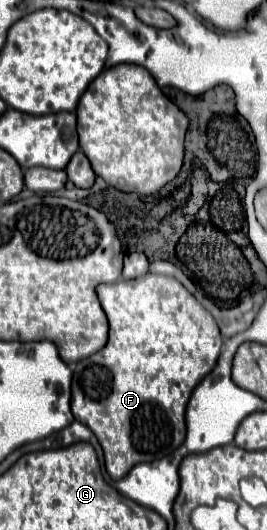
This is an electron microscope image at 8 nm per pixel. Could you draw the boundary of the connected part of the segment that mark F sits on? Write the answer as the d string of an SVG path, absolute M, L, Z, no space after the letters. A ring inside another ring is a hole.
M147 272L135 280L119 280L113 284L99 284L97 286L97 298L101 302L101 308L109 320L109 340L105 344L105 348L101 348L97 354L79 360L73 366L73 382L71 382L71 412L75 416L75 420L79 420L81 424L89 426L93 430L93 434L97 436L103 454L105 454L105 468L109 472L109 476L113 480L123 478L135 464L139 462L151 462L151 460L159 460L165 458L169 454L175 452L175 448L179 444L183 444L185 440L185 406L189 402L189 396L193 392L193 388L203 380L203 376L207 376L211 372L211 368L215 366L215 360L219 358L223 340L219 334L219 328L213 320L213 316L195 300L195 296L191 296L191 292L187 292L187 288L183 288L183 284L171 276L163 276L163 274L153 274Z

